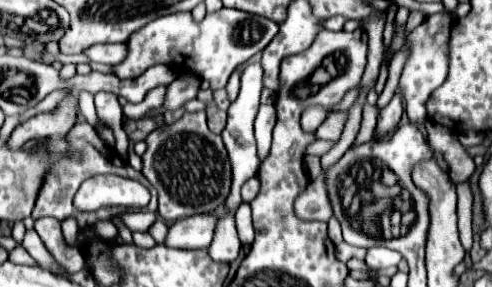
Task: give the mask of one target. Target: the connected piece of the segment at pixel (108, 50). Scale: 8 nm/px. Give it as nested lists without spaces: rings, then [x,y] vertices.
[[[115,43],[115,45],[93,45],[85,51],[85,55],[91,61],[97,63],[107,63],[107,65],[117,65],[127,57],[127,43]]]

